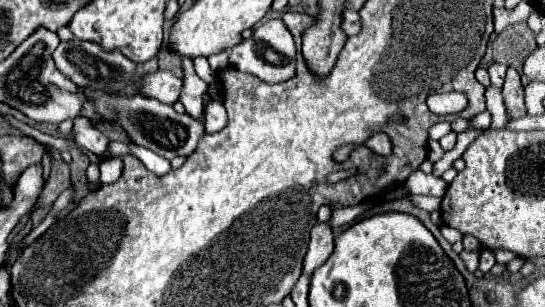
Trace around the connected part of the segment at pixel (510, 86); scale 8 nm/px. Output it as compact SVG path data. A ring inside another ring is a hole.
M509 68L507 70L507 78L505 78L505 84L503 84L503 102L505 102L505 108L507 108L507 114L511 120L517 120L517 118L523 118L527 114L527 108L525 108L525 96L523 96L523 84L519 80L519 74Z

